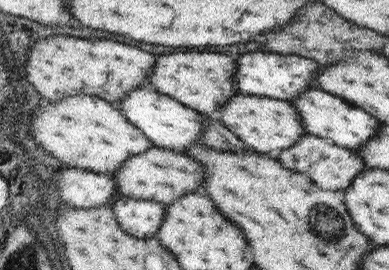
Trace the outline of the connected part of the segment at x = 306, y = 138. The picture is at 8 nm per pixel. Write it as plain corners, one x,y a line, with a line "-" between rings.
307,133
300,138
298,144
278,152
276,157
283,167
295,173
305,174
312,183
317,184
322,190
331,191
347,191
355,177
365,169
366,164
356,151
340,147
329,139

